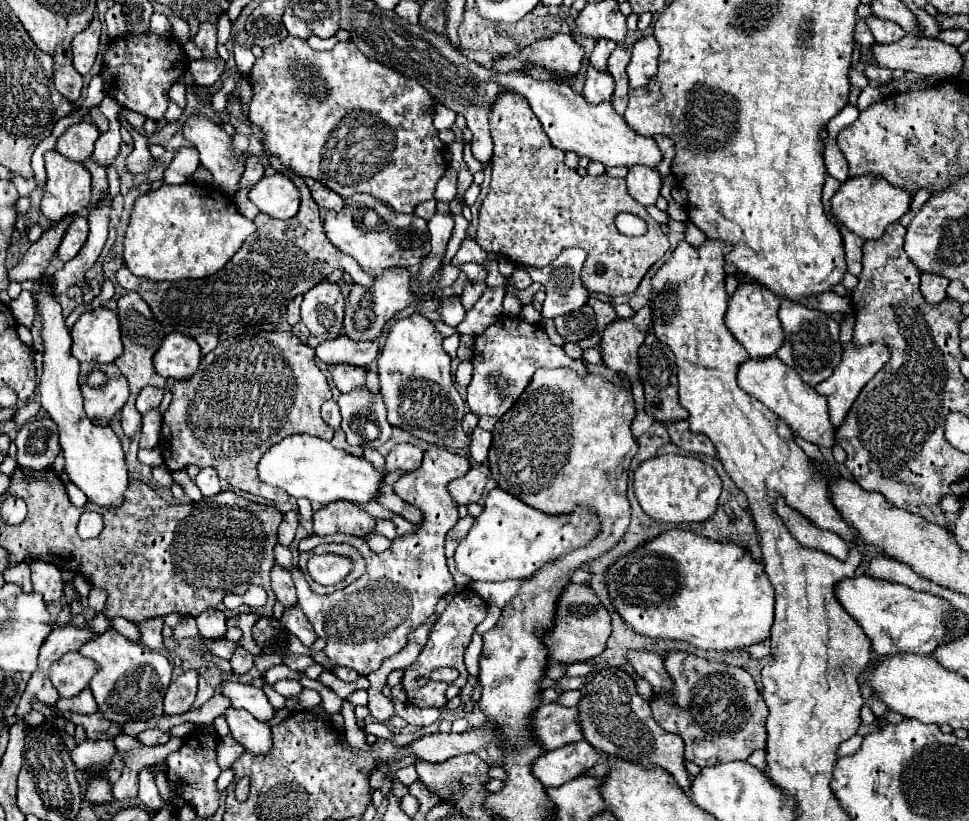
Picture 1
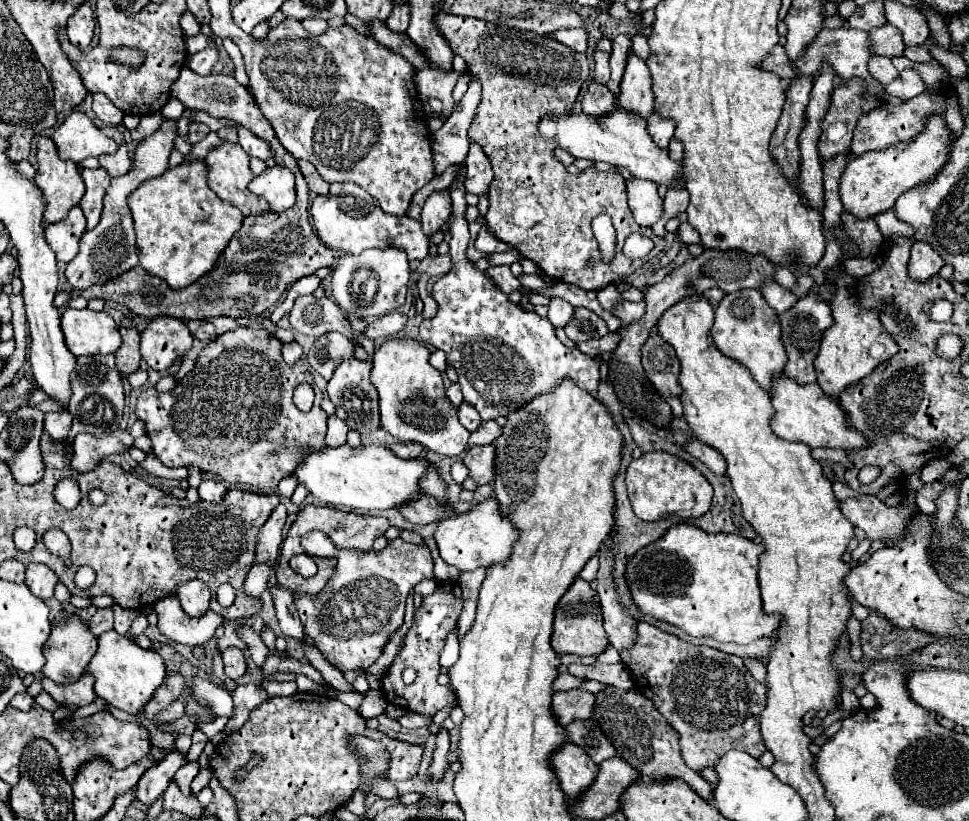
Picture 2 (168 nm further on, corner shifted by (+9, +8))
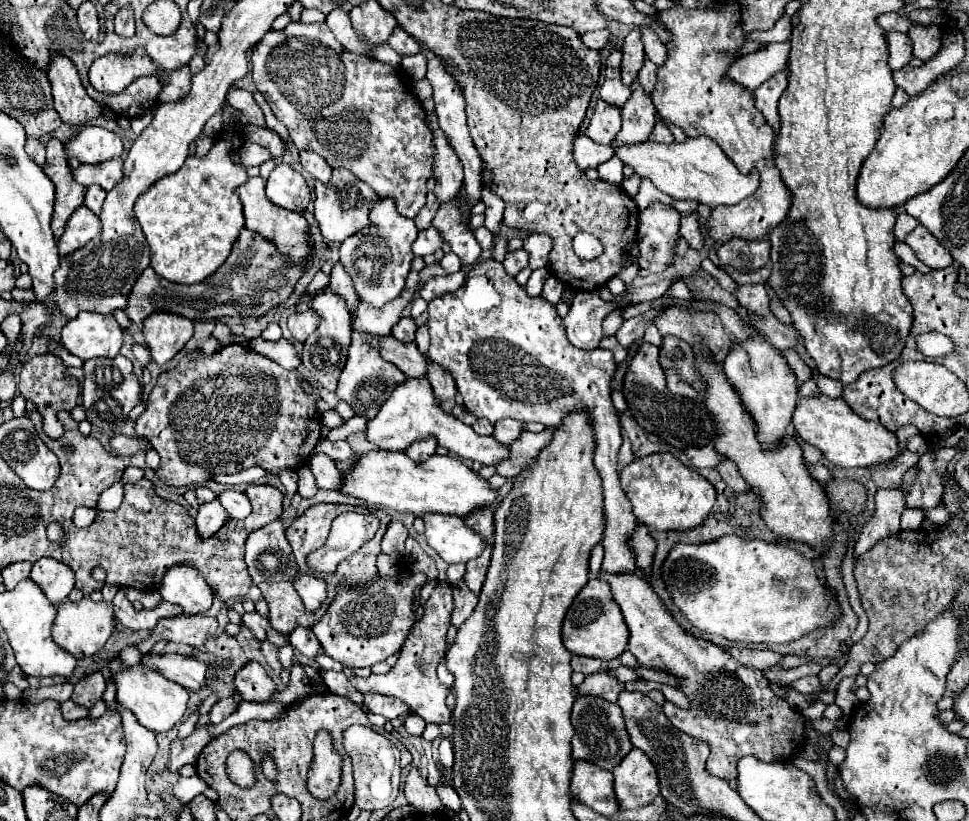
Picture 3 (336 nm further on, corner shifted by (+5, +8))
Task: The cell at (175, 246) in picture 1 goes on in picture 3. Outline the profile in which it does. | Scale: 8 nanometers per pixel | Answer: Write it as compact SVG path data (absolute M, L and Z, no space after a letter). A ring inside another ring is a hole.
M222 131L218 136L221 137L212 145L214 149L208 155L188 157L180 171L156 181L156 185L140 195L134 205L136 219L142 225L150 245L150 267L160 277L174 283L202 283L206 277L210 277L226 261L240 229L244 227L242 203L236 195L236 189L248 181L248 175L242 165L236 165L230 159L230 153L240 149L244 143L244 135L240 131Z

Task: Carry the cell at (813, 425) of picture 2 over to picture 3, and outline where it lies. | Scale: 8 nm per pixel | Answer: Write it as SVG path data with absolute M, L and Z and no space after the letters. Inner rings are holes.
M826 395L800 399L794 411L794 429L802 439L822 451L822 455L838 467L870 467L878 463L892 461L900 455L896 433L878 425L876 421L866 421L858 417L844 399L830 399Z

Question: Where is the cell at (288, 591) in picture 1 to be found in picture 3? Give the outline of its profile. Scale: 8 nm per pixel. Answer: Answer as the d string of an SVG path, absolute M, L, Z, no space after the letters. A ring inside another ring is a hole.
M298 627L294 629L294 633L290 633L290 645L294 649L298 649L304 657L316 661L316 655L320 651L320 645L318 645L318 639L314 637L312 629L304 629L304 627Z

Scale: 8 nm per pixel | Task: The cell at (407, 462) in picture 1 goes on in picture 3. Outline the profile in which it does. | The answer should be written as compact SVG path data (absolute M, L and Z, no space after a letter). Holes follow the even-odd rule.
M426 437L426 441L416 441L414 445L410 445L406 449L406 453L410 455L410 459L414 461L426 461L426 457L436 453L436 445L434 445L434 437Z

